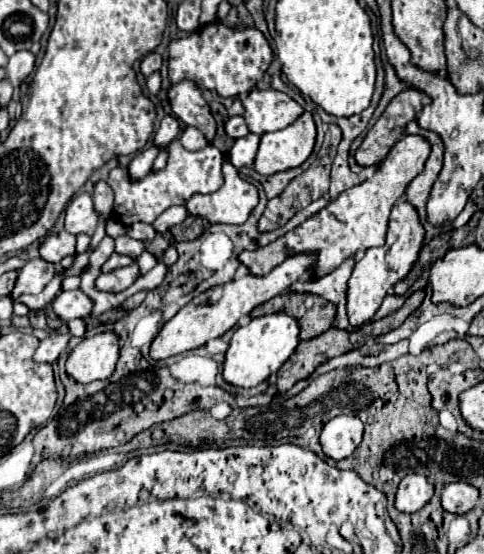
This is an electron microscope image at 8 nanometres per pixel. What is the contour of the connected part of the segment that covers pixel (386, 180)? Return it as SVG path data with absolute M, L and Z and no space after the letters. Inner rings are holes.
M405 135L397 141L387 157L381 161L375 175L347 191L343 191L335 201L325 205L319 213L309 217L305 223L295 227L293 231L285 233L283 237L275 239L267 247L255 251L243 251L239 261L249 267L253 275L267 275L271 269L281 265L287 257L303 251L317 251L319 259L313 267L315 275L325 275L339 267L345 259L353 257L357 251L365 251L369 247L379 247L385 243L389 213L395 201L405 193L407 185L423 171L427 155L431 153L431 143L421 135Z

